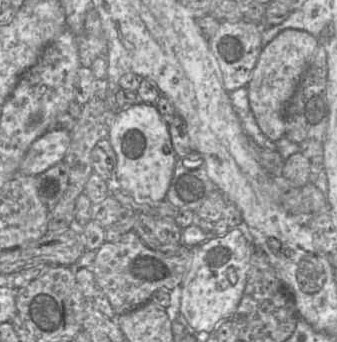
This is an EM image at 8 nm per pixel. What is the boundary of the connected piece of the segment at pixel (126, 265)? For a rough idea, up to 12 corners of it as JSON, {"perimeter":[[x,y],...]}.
{"perimeter":[[135,231],[97,250],[92,271],[116,316],[181,287],[191,249]]}

